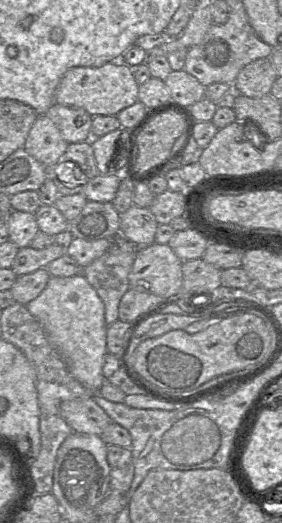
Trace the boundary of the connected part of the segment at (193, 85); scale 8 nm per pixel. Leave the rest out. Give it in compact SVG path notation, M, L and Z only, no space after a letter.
M184 70L173 71L164 80L171 100L191 107L205 96L205 88L194 76Z

